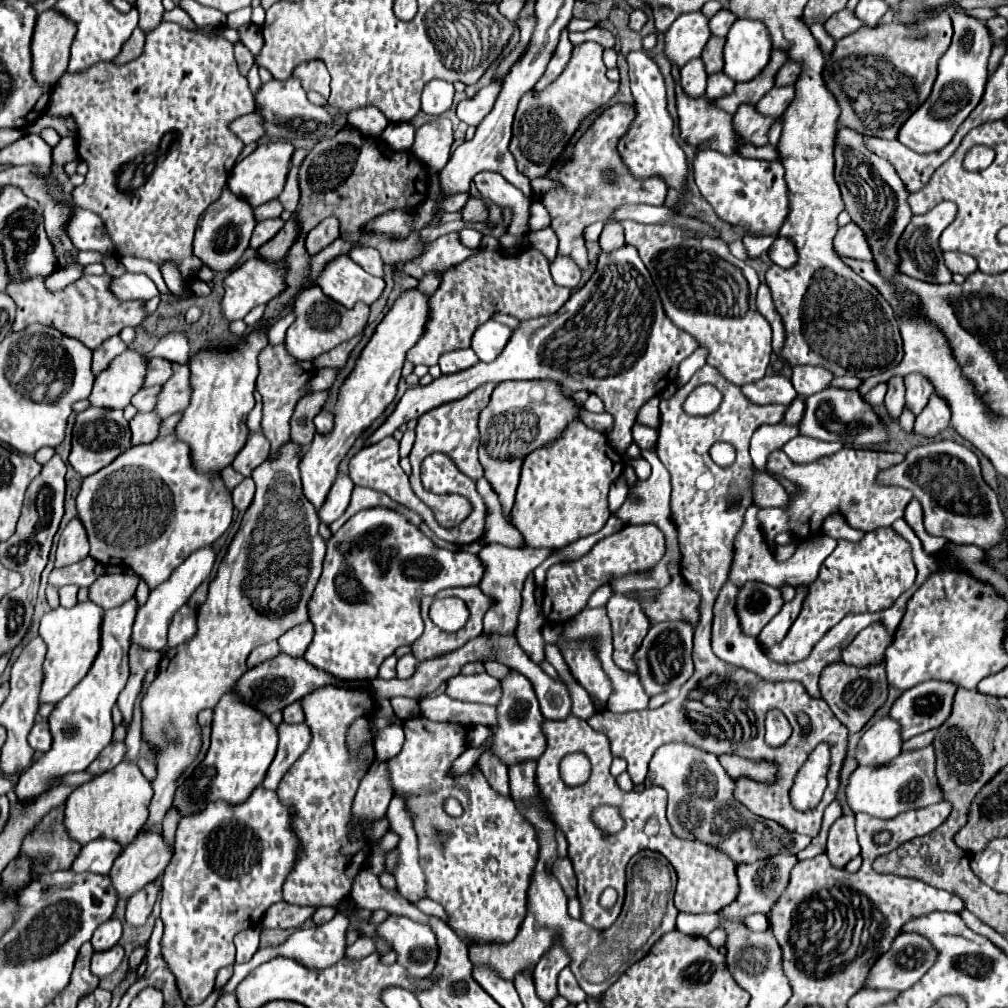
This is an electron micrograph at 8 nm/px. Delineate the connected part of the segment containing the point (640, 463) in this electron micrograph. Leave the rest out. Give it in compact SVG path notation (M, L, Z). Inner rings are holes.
M638 458L638 460L630 460L630 466L634 466L634 472L640 480L648 478L650 476L650 464L644 460L644 458Z

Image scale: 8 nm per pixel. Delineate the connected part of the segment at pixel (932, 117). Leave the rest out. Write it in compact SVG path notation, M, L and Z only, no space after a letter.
M953 12L950 17L954 30L952 44L938 62L938 78L934 82L932 94L904 122L898 136L898 140L904 146L920 154L938 152L952 140L958 126L978 106L988 78L988 58L992 50L992 40L990 40L990 32L982 30L984 22L962 12Z

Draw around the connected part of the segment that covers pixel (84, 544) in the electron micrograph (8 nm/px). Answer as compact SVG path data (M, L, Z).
M72 518L70 524L64 528L64 534L58 542L58 550L56 550L56 566L68 566L72 562L78 562L82 558L86 558L90 546L88 546L88 534L84 524L80 522L80 518Z

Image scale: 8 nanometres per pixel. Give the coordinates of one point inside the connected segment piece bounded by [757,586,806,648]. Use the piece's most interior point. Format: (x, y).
(774, 632)

